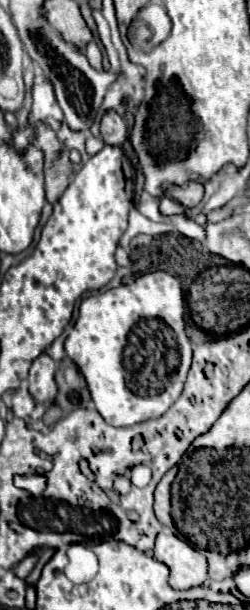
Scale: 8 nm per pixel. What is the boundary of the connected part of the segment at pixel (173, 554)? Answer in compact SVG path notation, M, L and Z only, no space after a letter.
M171 531L157 535L155 559L169 567L169 585L173 589L191 589L207 579L207 559Z

